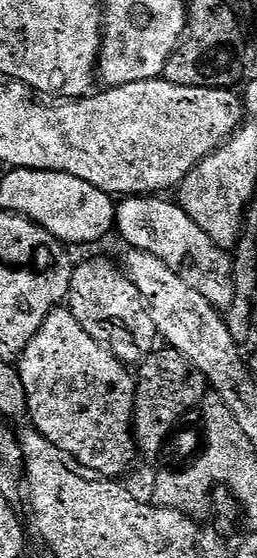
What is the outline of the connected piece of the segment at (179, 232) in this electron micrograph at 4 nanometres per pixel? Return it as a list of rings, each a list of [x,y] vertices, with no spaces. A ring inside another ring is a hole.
[[[161,195],[124,198],[117,205],[116,232],[121,232],[128,248],[138,249],[167,263],[167,267],[176,271],[183,283],[199,291],[207,303],[222,311],[229,309],[237,294],[232,256],[217,246],[210,235],[184,213],[176,200],[165,200],[169,199]]]

